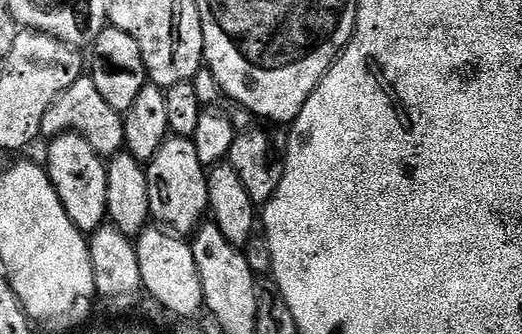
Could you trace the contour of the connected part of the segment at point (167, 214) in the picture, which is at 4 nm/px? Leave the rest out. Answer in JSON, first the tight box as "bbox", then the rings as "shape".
{"bbox":[145,138,210,237],"shape":[[[166,138],[145,164],[145,169],[150,219],[179,237],[189,236],[207,218],[210,205],[206,184],[208,171],[200,157],[196,157],[193,138]]]}

